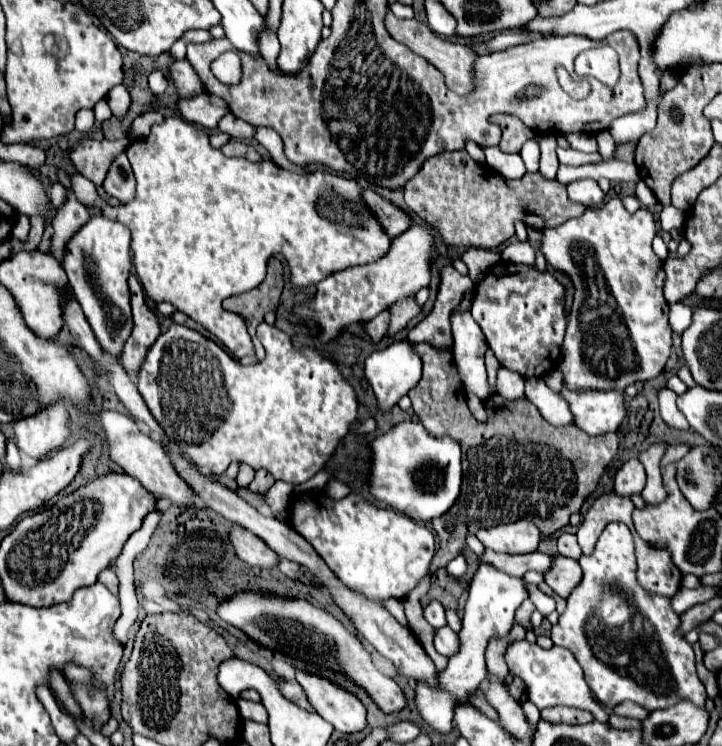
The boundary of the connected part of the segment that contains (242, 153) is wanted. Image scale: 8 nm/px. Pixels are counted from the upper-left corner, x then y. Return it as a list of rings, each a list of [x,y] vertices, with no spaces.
[[[228,141],[228,143],[222,147],[222,153],[228,155],[228,157],[246,157],[248,145],[244,145],[242,141]]]

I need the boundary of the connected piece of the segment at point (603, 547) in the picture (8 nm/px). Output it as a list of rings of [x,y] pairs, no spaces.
[[[610,523],[594,553],[580,557],[580,565],[584,579],[570,593],[566,611],[552,627],[552,641],[574,653],[594,697],[610,709],[622,701],[634,701],[654,711],[672,707],[680,699],[704,707],[706,689],[696,675],[692,645],[678,633],[680,619],[670,609],[670,599],[650,595],[636,583],[630,529],[624,523]]]

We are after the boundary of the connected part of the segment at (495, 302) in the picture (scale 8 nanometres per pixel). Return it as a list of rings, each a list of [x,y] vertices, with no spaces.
[[[496,265],[484,275],[484,279],[474,289],[472,317],[484,331],[486,343],[494,351],[500,365],[520,373],[522,377],[544,377],[550,369],[558,365],[560,347],[566,331],[564,301],[566,301],[564,285],[558,279],[554,279],[550,271],[540,271],[536,269],[536,265],[530,265],[530,267],[528,265]]]

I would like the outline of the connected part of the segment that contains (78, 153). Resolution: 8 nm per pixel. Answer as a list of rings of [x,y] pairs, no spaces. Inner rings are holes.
[[[128,137],[112,139],[112,141],[108,141],[108,139],[104,139],[104,141],[86,139],[70,153],[70,159],[84,177],[92,179],[94,183],[100,183],[96,179],[106,177],[110,163],[114,161],[116,155],[120,155],[128,147],[128,143],[130,143]]]

